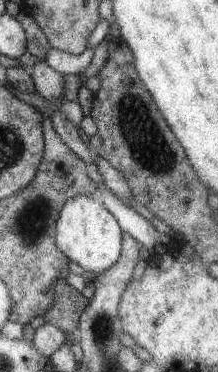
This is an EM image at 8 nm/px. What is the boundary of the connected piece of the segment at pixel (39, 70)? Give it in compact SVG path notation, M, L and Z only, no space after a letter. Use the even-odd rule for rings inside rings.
M37 61L29 68L29 73L35 92L47 102L59 102L62 99L65 93L62 76L45 61Z

